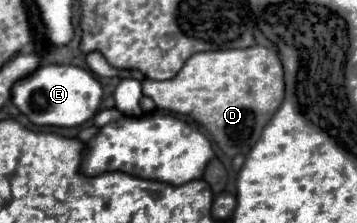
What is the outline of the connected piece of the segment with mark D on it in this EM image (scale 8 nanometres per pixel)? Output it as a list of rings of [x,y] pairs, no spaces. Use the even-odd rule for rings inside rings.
[[[250,46],[250,48],[238,48],[238,50],[210,50],[210,52],[198,52],[190,56],[180,72],[170,80],[142,80],[142,92],[144,96],[150,96],[158,108],[170,110],[176,114],[184,114],[194,118],[198,124],[202,124],[212,140],[218,144],[218,148],[228,154],[246,156],[252,146],[258,142],[264,126],[274,116],[278,106],[284,98],[284,74],[282,74],[282,62],[278,58],[277,51],[264,46]]]

